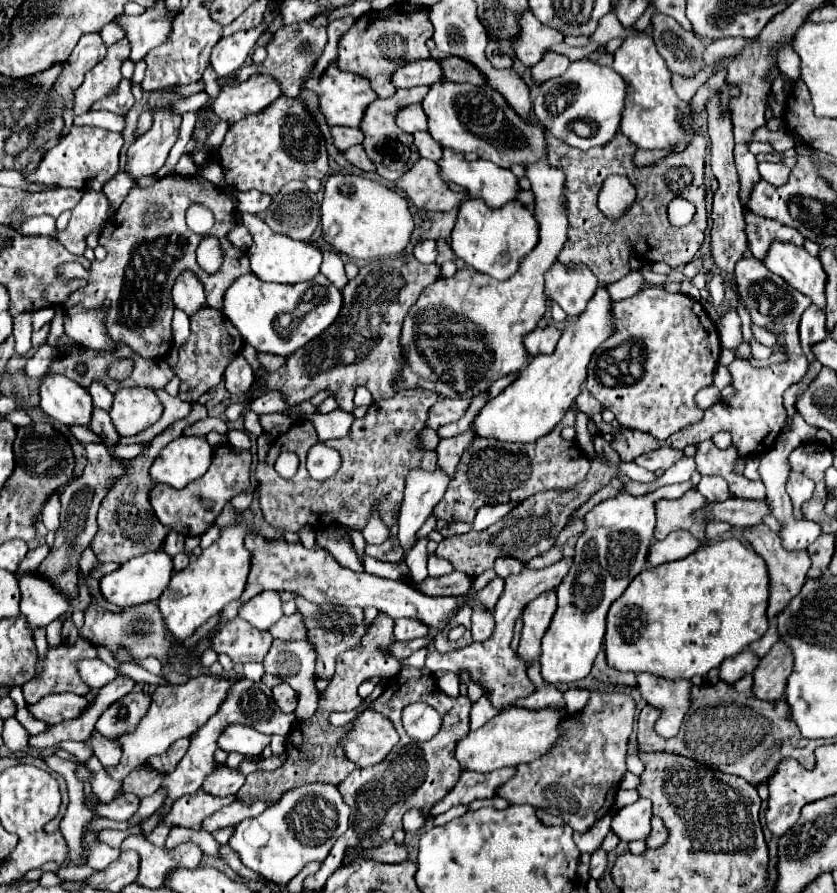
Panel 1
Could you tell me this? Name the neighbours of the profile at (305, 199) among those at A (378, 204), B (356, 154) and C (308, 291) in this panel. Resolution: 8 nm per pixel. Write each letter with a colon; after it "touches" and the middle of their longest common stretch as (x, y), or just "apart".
A: touches (319, 213)
B: apart
C: apart

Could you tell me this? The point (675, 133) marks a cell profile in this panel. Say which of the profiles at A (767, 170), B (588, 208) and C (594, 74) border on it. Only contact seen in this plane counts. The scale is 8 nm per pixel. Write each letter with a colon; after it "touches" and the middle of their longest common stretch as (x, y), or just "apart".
A: apart
B: touches (628, 138)
C: touches (624, 94)

